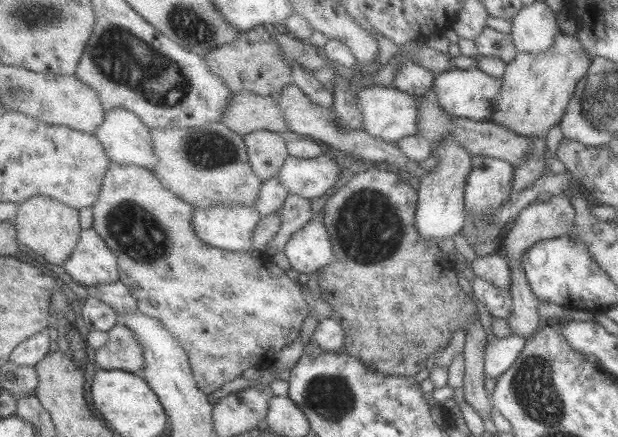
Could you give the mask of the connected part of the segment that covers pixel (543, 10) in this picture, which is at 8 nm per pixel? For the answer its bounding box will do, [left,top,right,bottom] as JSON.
[511,2,561,54]

